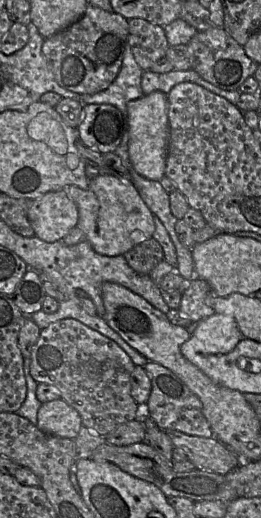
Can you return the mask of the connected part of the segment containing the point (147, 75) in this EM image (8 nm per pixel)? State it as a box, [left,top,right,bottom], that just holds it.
[141,70,220,96]

